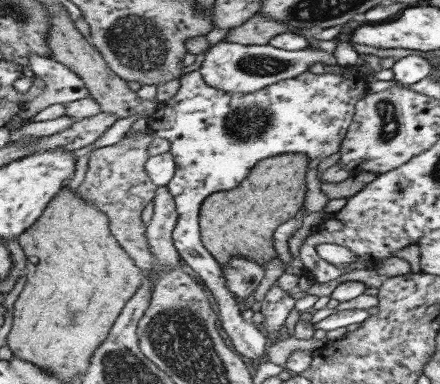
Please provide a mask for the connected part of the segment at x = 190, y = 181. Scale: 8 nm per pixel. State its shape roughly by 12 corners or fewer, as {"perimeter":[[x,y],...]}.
{"perimeter":[[192,71],[146,117],[170,143],[174,249],[232,350],[265,360],[199,238],[201,201],[258,160],[336,153],[366,75],[239,94]]}

